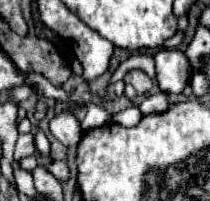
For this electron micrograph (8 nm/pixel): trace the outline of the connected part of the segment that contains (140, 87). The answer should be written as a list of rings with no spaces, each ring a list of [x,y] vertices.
[[[131,69],[131,71],[127,71],[125,73],[125,77],[123,77],[123,81],[125,83],[131,83],[135,89],[137,89],[137,93],[139,95],[143,95],[143,93],[147,93],[149,89],[151,89],[151,79],[143,73],[143,71],[137,71],[137,69]]]

